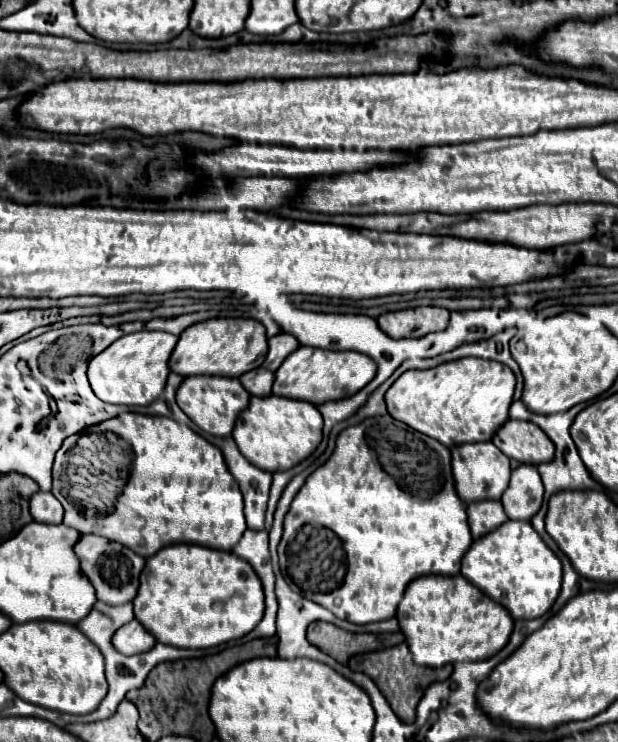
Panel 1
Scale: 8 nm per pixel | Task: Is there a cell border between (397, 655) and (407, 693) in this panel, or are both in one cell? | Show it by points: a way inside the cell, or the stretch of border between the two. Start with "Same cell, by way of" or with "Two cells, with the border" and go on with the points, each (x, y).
Same cell, by way of (400, 674)

